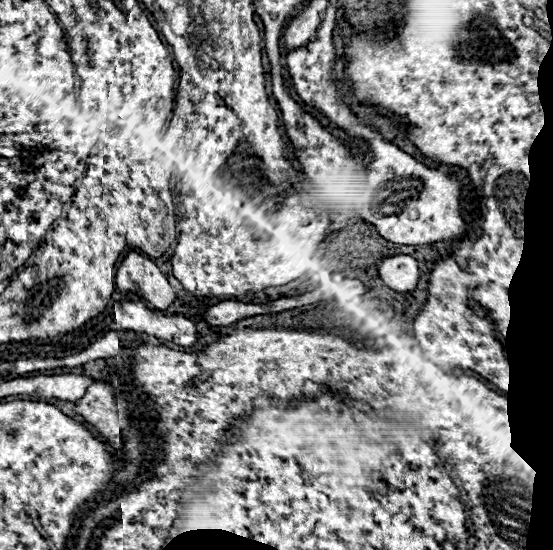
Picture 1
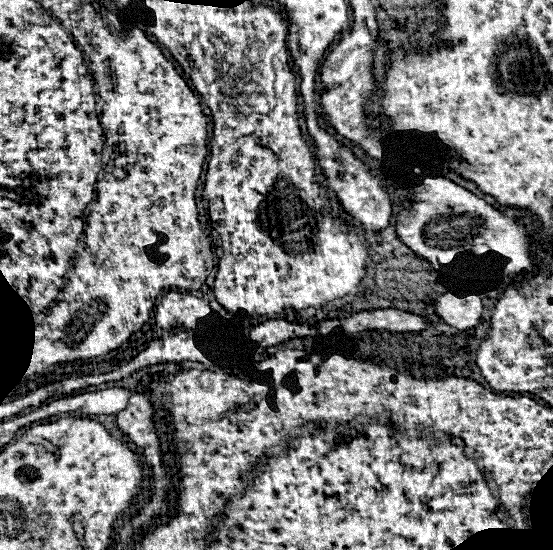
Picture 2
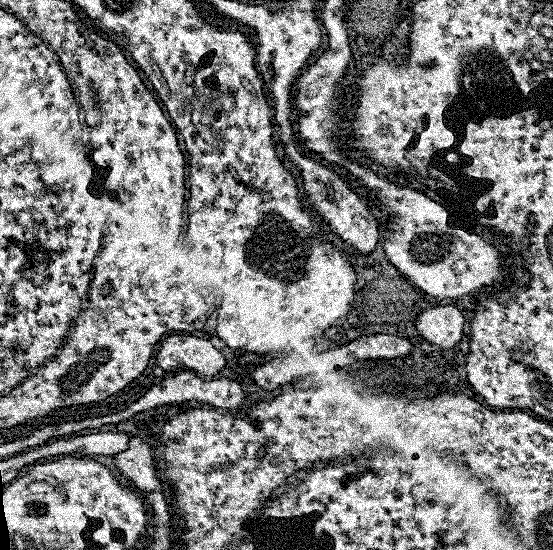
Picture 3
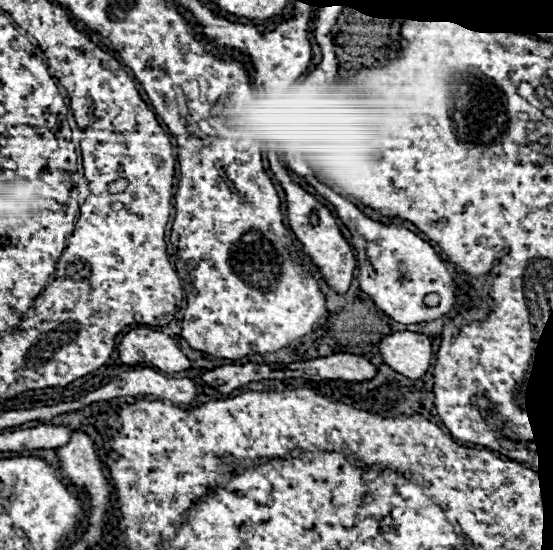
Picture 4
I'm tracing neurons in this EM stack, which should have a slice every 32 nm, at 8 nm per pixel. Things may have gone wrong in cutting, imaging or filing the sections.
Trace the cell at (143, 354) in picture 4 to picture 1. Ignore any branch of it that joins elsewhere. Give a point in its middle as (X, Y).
(137, 274)

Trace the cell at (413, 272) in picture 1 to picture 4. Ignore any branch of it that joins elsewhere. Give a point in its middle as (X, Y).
(410, 354)

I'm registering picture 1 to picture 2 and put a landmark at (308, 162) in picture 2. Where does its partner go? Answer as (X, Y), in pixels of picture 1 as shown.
(272, 133)

